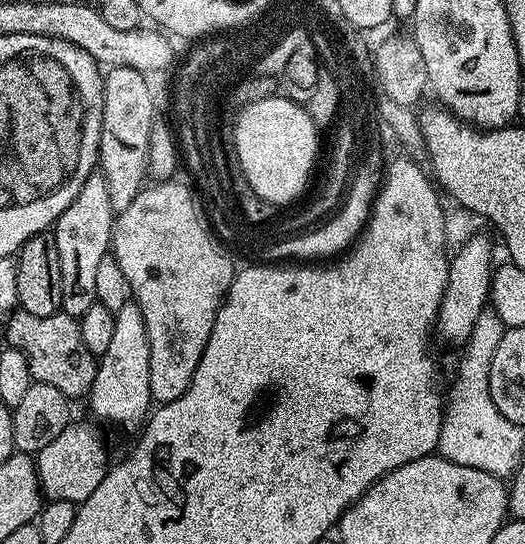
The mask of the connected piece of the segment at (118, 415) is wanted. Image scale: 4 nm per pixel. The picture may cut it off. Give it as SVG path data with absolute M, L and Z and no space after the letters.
M126 300L124 307L120 307L118 314L115 314L108 351L104 351L104 355L97 358L97 363L96 379L88 394L91 411L100 420L111 421L122 429L141 430L151 412L152 402L148 383L148 331L144 327L144 315L137 301Z

